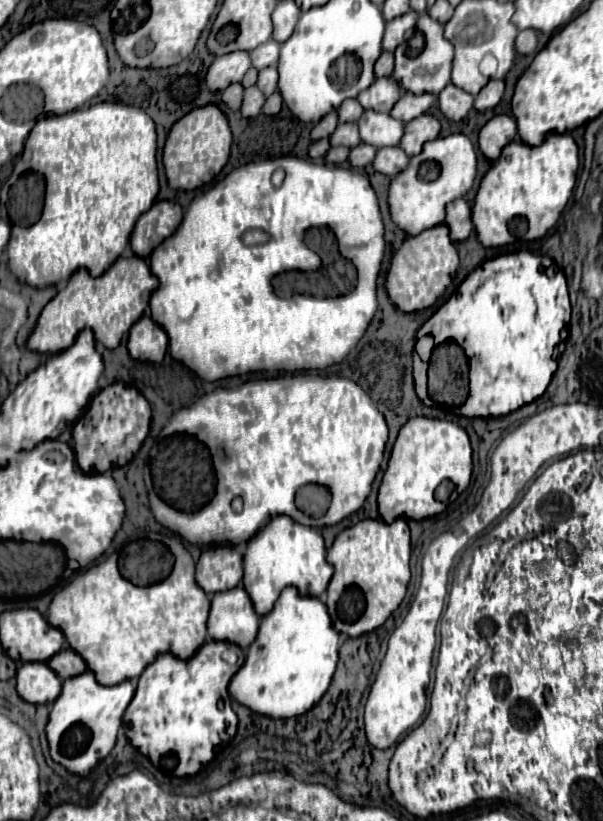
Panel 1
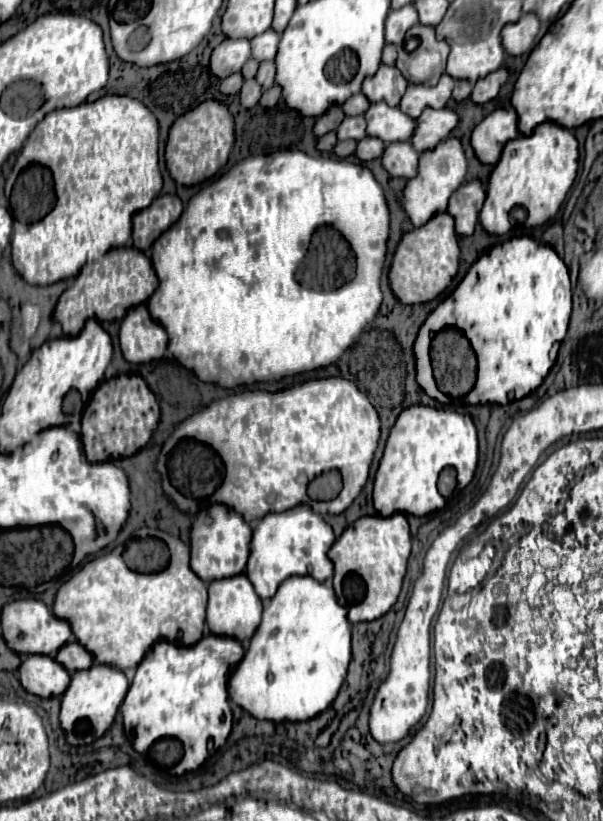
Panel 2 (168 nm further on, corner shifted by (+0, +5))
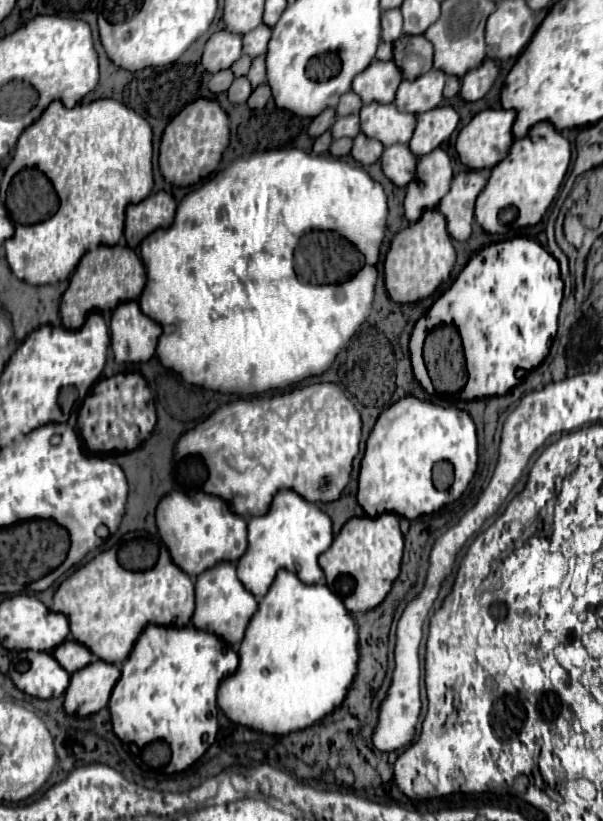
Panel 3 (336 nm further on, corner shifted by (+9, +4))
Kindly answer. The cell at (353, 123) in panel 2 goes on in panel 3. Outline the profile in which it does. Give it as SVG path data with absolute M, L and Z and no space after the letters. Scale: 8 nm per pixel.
M343 116L343 118L337 118L337 122L331 128L331 136L335 140L337 138L343 138L343 136L355 138L357 134L359 134L359 116Z

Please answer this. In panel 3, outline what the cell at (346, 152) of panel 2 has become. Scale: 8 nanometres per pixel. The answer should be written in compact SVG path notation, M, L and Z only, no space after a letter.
M339 138L339 140L333 140L329 152L335 158L343 158L343 156L347 156L351 152L351 146L353 146L353 140L351 138Z

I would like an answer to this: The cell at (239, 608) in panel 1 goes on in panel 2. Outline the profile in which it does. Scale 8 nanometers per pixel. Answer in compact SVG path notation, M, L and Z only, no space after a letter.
M244 573L234 575L230 579L216 579L208 585L208 609L206 609L206 623L212 633L216 635L230 635L238 641L250 639L260 623L262 617L262 601L256 595L252 583Z

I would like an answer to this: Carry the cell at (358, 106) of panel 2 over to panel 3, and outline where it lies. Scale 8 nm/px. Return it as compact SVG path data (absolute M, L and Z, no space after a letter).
M345 92L345 96L341 96L339 106L337 106L337 116L349 116L349 114L359 114L361 110L361 98L355 92Z

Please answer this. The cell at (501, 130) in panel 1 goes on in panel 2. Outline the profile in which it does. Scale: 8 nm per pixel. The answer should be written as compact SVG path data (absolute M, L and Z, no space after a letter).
M496 109L472 131L472 147L480 163L496 165L502 147L518 137L518 115L514 109Z

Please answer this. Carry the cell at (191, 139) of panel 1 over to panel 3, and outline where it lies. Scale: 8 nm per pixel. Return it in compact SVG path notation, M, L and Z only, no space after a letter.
M199 98L187 104L165 128L161 138L159 166L163 178L175 186L193 186L205 180L221 160L223 150L229 144L229 120L219 102Z

